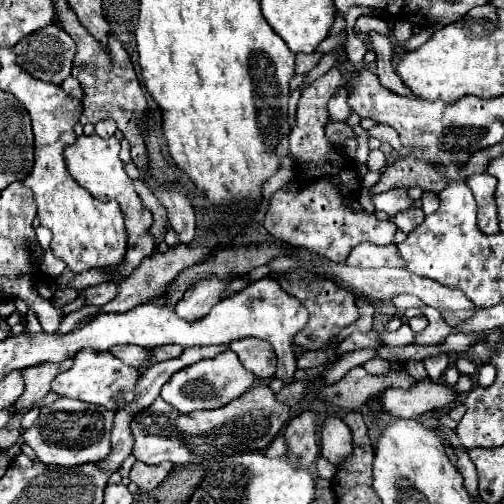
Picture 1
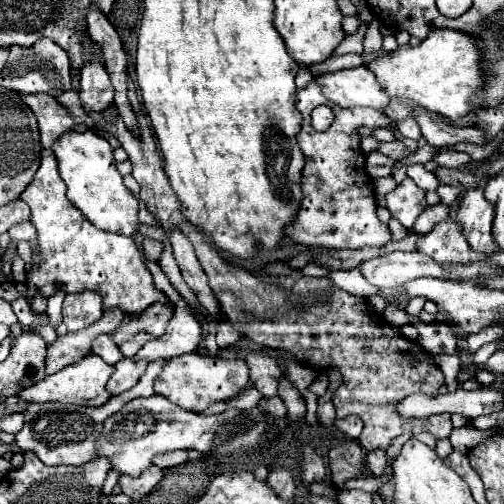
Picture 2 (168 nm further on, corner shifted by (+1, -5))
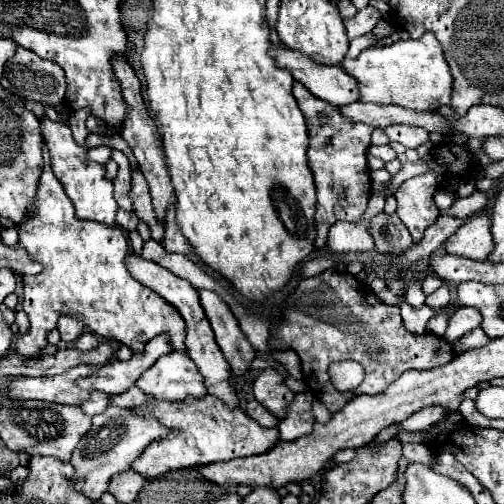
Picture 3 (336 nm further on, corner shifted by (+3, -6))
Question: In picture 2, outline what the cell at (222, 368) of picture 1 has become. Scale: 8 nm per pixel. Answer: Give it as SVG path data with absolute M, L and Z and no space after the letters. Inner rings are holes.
M187 353L187 355L179 355L167 361L161 375L155 379L155 393L167 397L171 403L179 405L185 411L201 413L213 403L233 399L247 387L247 383L249 383L249 369L245 361Z

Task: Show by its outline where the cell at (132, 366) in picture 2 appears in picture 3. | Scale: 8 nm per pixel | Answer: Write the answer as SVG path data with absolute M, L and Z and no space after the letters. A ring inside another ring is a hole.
M91 392L89 400L83 402L79 406L87 416L95 416L95 414L101 414L105 408L107 408L107 394L99 394L99 392Z

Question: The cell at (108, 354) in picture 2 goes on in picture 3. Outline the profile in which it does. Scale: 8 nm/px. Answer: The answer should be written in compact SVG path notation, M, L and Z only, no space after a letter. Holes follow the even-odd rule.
M85 332L85 334L81 334L77 340L75 340L75 348L77 350L91 350L91 348L95 348L99 344L99 340L97 340L97 336L95 334L91 334L91 332Z

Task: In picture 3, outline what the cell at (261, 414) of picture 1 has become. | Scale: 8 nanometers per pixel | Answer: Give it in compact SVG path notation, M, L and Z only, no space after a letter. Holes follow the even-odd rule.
M109 406L103 414L93 416L89 432L79 440L77 448L73 450L71 456L71 466L75 468L75 474L71 476L73 488L85 494L89 500L97 502L107 492L109 480L115 474L129 470L131 462L143 452L143 448L165 434L169 434L169 430L163 428L157 420L141 418L129 408Z

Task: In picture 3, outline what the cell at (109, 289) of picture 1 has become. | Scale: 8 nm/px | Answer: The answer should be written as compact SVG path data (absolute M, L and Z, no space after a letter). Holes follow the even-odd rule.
M59 318L59 324L57 324L57 330L61 332L61 340L65 342L73 342L81 332L83 332L83 324L81 322L75 322L75 318Z

